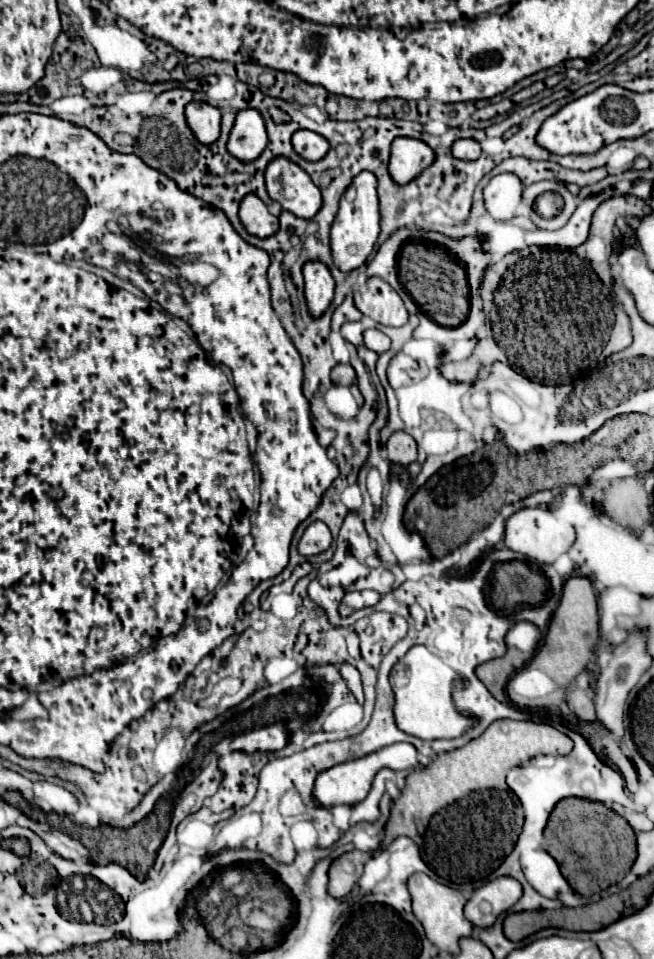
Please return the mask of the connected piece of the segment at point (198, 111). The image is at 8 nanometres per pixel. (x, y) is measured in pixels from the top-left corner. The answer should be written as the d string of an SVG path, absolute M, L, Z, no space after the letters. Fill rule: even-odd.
M190 102L186 120L200 144L212 144L220 136L220 110L206 102Z

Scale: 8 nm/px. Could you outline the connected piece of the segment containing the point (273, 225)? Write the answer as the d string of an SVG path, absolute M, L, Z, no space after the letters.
M246 196L240 204L240 220L244 228L258 238L270 238L278 232L280 222L272 216L258 196Z

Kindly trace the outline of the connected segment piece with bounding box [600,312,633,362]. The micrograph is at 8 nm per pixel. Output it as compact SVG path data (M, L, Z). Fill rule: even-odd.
M624 312L619 318L615 318L614 326L612 326L610 332L610 340L606 342L606 346L604 346L604 350L602 350L600 362L610 357L610 354L620 352L620 350L624 350L626 346L632 344L633 337L630 319L628 315L626 315L626 312Z

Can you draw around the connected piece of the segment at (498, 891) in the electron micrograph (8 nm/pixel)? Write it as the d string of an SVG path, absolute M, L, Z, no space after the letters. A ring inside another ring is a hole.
M510 876L496 878L478 888L464 906L464 916L472 926L490 928L494 920L510 910L522 896L522 886Z

